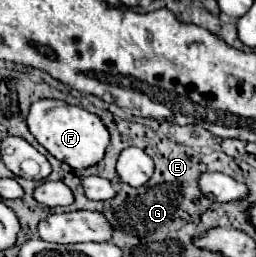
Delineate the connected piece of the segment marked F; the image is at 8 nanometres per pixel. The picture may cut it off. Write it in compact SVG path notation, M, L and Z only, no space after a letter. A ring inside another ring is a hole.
M38 100L32 104L28 114L28 128L32 136L38 136L38 142L60 162L66 162L72 168L88 168L98 164L104 158L106 146L110 144L110 134L102 120L80 106L70 106L64 100Z

